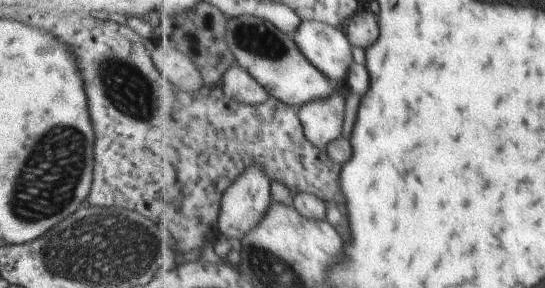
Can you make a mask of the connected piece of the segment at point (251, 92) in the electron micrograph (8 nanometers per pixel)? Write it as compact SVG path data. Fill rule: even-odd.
M237 63L224 73L223 89L226 97L247 105L260 105L269 99L269 93Z

